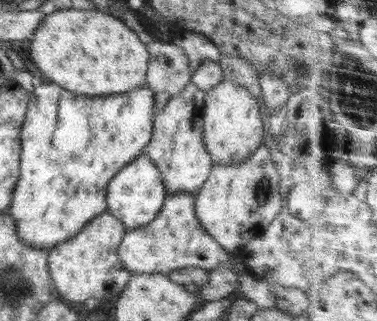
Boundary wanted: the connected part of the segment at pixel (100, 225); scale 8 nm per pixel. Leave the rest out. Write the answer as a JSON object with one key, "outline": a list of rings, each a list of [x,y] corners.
{"outline":[[[105,212],[94,217],[74,237],[50,248],[48,269],[58,298],[72,303],[90,303],[118,296],[131,278],[117,254],[126,232],[125,226],[112,213]]]}

